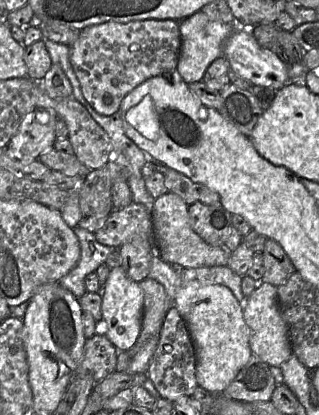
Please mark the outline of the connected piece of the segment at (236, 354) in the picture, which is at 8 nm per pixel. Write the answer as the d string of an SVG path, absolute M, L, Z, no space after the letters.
M197 281L181 284L176 292L173 306L185 321L195 346L198 385L213 394L223 394L253 354L244 310L226 286L205 285Z

